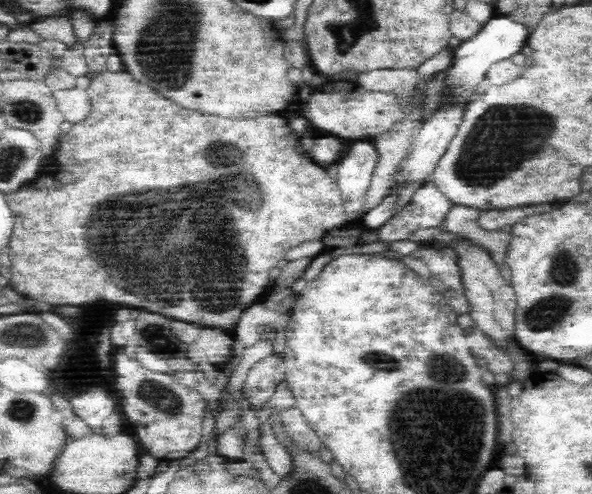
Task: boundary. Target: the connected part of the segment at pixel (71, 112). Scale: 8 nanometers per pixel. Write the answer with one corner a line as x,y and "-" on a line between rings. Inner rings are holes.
83,83
70,91
56,91
54,96
56,96
58,108
70,123
77,124
88,119
92,102

